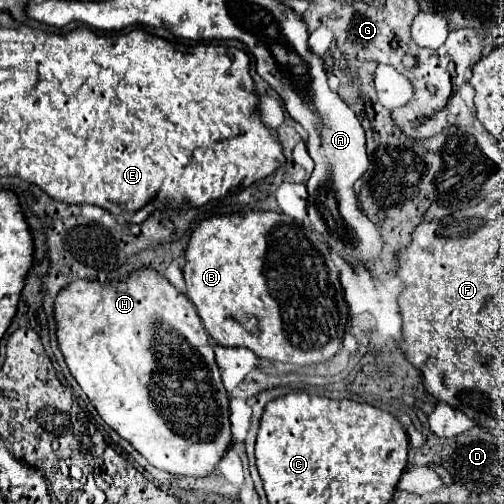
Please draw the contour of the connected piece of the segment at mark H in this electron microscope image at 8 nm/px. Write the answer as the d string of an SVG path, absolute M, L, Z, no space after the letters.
M142 269L132 273L126 281L102 285L98 281L76 281L74 285L68 285L58 297L56 297L56 323L58 323L58 343L60 351L66 357L66 363L70 367L70 373L82 387L82 391L90 397L96 411L102 415L102 419L120 435L124 437L144 459L172 475L186 475L186 477L208 477L218 469L218 463L222 461L222 455L232 445L232 431L230 431L230 419L228 419L228 393L222 385L222 377L218 373L218 365L214 359L214 349L210 347L210 337L204 331L204 325L200 317L196 315L194 305L182 295L176 287L172 287L160 273L152 269Z

